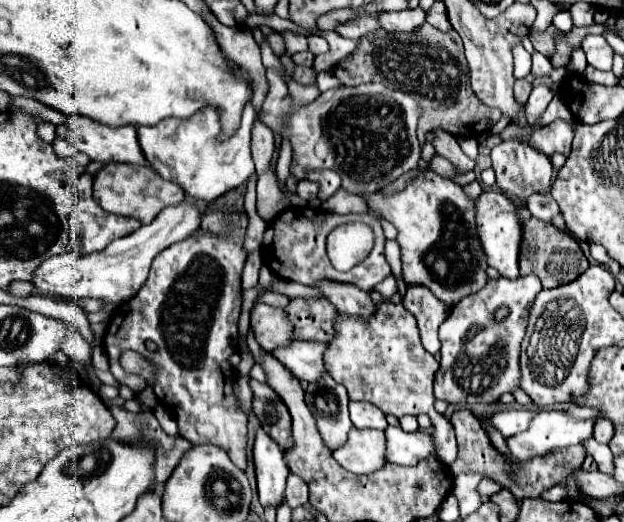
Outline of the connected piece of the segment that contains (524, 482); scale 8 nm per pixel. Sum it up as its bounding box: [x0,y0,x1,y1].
[449,409,585,499]

